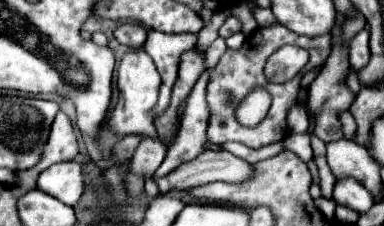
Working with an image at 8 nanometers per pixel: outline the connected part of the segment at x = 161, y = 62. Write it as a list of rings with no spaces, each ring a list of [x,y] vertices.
[[[148,30],[148,38],[144,44],[144,50],[150,54],[154,60],[160,76],[162,76],[162,86],[160,86],[160,98],[158,104],[154,106],[152,114],[158,118],[170,102],[172,86],[178,76],[178,66],[180,66],[180,56],[192,48],[196,48],[196,34],[164,34],[158,30]]]

